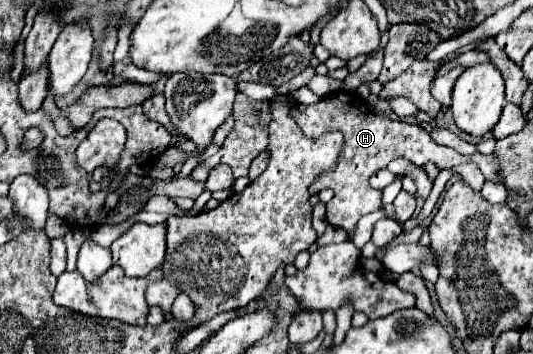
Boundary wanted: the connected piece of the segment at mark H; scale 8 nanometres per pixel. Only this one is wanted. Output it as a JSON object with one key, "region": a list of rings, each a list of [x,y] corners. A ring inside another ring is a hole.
{"region":[[[342,91],[342,99],[340,99],[340,93],[330,93],[312,105],[294,103],[290,107],[290,117],[294,117],[297,125],[307,137],[318,137],[318,135],[322,135],[326,131],[334,131],[334,129],[340,129],[344,133],[344,149],[340,153],[336,171],[328,173],[320,181],[316,181],[309,188],[309,192],[314,195],[326,187],[334,191],[332,201],[326,203],[326,221],[334,227],[336,227],[336,221],[340,221],[340,227],[348,233],[348,241],[352,241],[358,219],[362,215],[378,211],[382,207],[382,191],[372,189],[368,179],[374,171],[384,169],[392,159],[406,157],[418,167],[432,161],[440,169],[450,169],[450,167],[458,167],[464,163],[476,163],[486,181],[502,183],[500,163],[498,163],[496,155],[482,155],[482,153],[460,155],[458,151],[454,151],[450,147],[442,147],[442,145],[434,143],[422,127],[412,125],[412,123],[392,121],[392,119],[386,119],[386,117],[370,111],[370,107],[364,103],[364,99],[358,93]]]}

